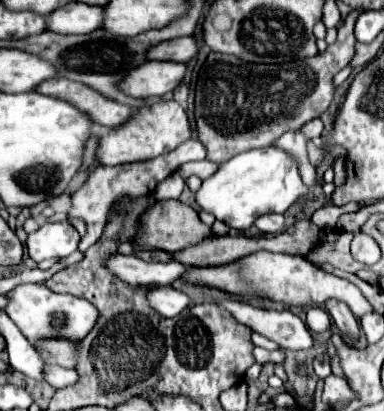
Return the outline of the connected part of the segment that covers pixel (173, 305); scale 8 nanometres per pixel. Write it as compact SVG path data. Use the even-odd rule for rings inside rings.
M156 287L148 293L150 307L156 309L162 317L176 317L182 309L190 305L190 297L176 287Z

